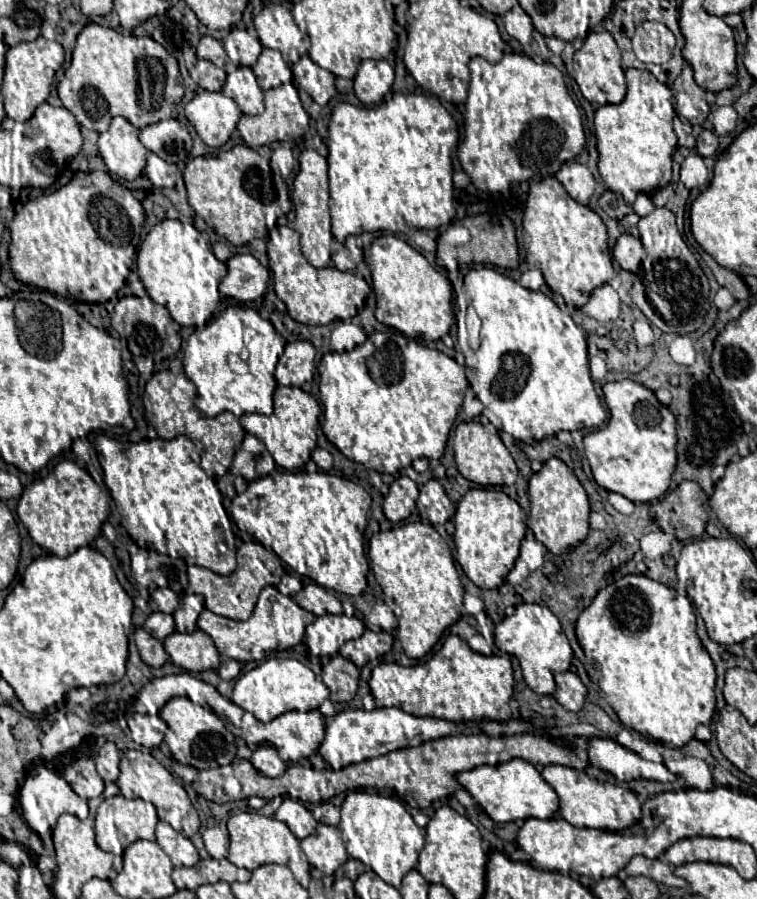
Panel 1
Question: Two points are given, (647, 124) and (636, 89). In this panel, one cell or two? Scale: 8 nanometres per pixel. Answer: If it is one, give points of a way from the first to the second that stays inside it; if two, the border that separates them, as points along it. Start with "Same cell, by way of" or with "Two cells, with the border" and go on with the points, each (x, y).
Same cell, by way of (638, 120)

